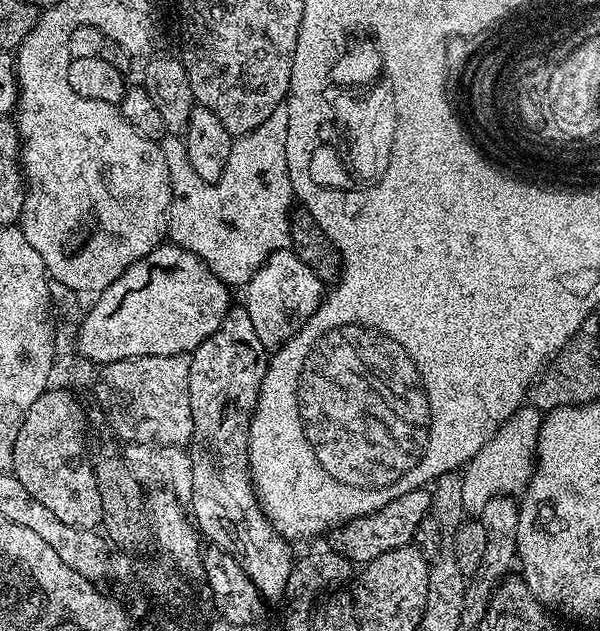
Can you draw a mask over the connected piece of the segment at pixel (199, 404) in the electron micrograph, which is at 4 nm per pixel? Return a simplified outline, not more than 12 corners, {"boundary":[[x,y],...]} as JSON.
{"boundary":[[243,305],[190,355],[190,514],[279,603],[294,561],[248,469],[268,371]]}

